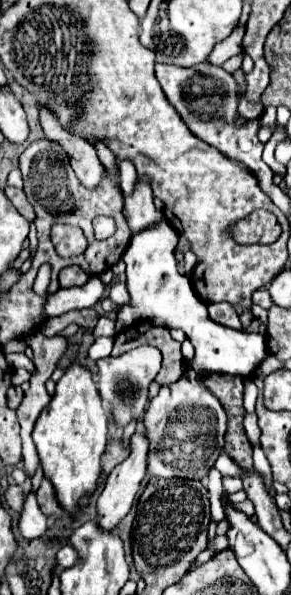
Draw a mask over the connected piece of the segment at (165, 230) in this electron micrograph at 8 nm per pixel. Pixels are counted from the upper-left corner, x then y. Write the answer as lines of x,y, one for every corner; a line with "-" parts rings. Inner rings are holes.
167,221
155,223
131,237
127,251
123,253
123,261
127,263
127,289
131,295
131,303
123,305
117,313
117,331
133,325
137,319
147,319
159,327
181,327
197,349
195,357
191,359
191,367
199,375
229,373
249,377
267,357
265,335
221,327
219,323
209,319
207,305
193,291
191,279
179,275
177,271
177,241
179,233

